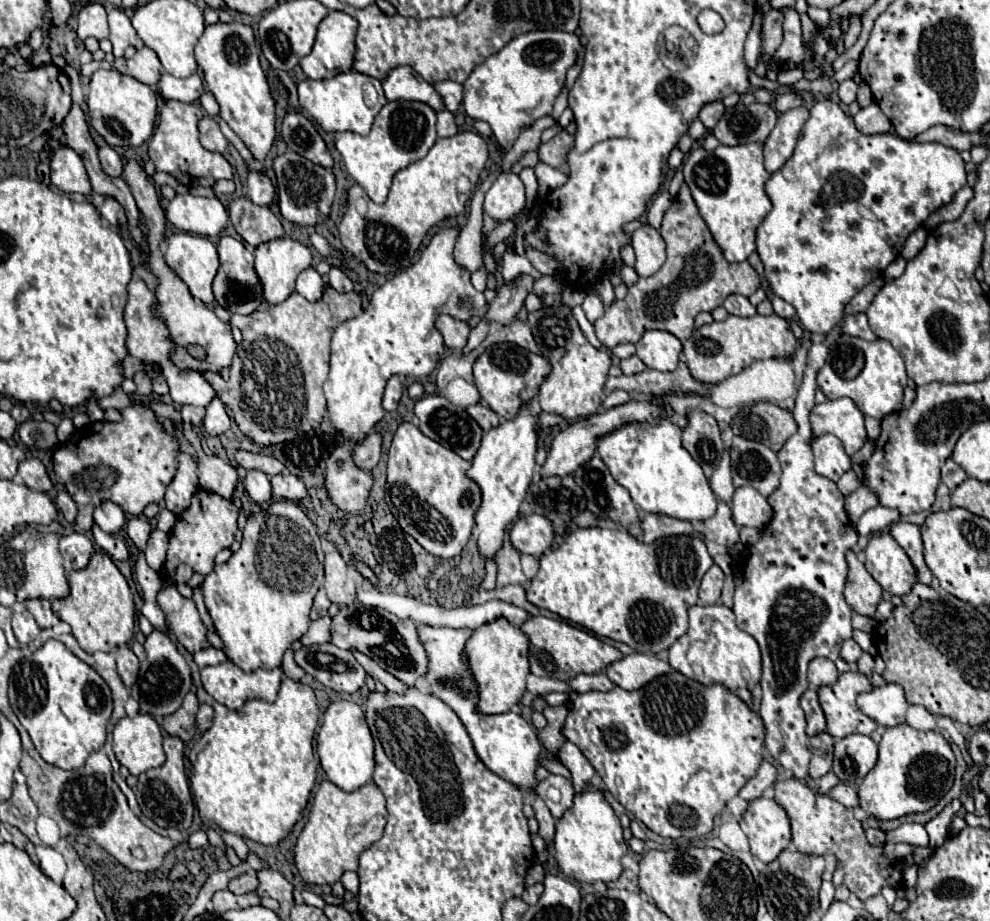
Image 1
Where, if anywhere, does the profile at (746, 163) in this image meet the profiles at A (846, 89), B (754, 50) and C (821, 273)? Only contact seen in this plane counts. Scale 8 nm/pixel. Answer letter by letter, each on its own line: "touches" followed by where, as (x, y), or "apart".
A: apart
B: apart
C: touches (766, 214)

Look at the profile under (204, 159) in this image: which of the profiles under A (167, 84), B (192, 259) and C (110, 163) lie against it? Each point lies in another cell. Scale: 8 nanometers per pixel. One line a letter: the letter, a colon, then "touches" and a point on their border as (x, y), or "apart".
A: touches (180, 101)
B: apart
C: apart

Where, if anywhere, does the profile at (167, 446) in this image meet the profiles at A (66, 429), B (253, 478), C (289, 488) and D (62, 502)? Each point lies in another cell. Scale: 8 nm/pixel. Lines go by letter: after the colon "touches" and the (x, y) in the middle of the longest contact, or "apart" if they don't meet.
A: touches (68, 438)
B: apart
C: apart
D: touches (70, 495)

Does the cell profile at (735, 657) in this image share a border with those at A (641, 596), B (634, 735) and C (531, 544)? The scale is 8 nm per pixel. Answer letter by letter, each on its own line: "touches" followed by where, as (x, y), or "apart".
A: touches (686, 628)
B: touches (700, 681)
C: apart

